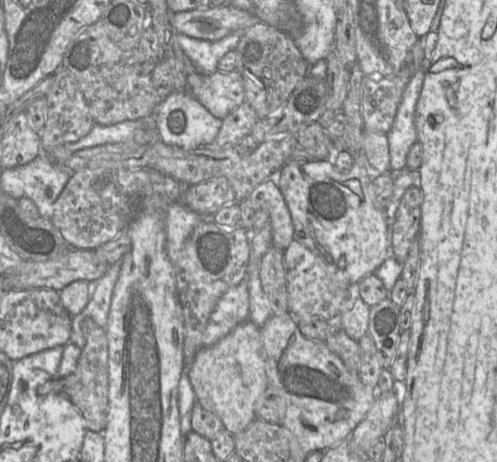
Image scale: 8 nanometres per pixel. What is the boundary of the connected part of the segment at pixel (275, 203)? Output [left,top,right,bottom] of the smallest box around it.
[246,179,294,251]

